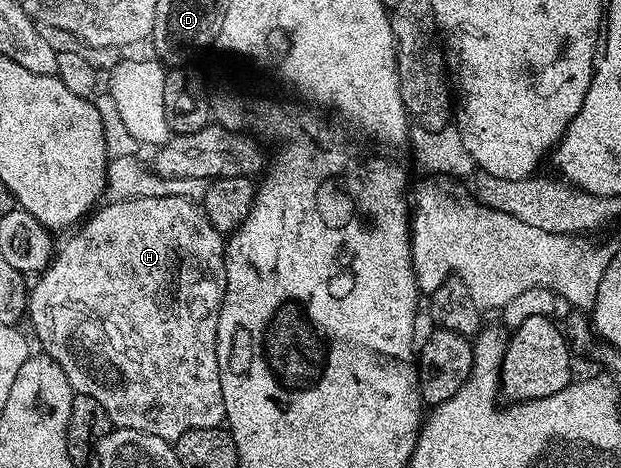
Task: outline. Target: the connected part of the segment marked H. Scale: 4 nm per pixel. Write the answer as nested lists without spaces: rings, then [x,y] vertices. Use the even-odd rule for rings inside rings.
[[[164,196],[164,197],[163,197],[163,198],[143,198],[143,197],[137,197],[137,198],[135,198],[135,199],[134,199],[134,200],[129,200],[129,201],[121,201],[121,202],[115,202],[115,203],[114,203],[114,204],[105,204],[105,205],[104,205],[104,206],[101,206],[101,207],[98,207],[98,208],[97,208],[97,209],[96,209],[96,211],[94,211],[94,212],[93,212],[93,213],[92,213],[92,215],[90,215],[90,216],[89,216],[89,217],[88,217],[88,219],[86,219],[86,220],[85,220],[85,221],[84,221],[84,223],[82,223],[82,224],[81,224],[81,225],[80,225],[80,227],[78,227],[78,228],[77,228],[77,229],[76,229],[76,231],[74,231],[74,232],[73,232],[73,233],[72,233],[72,235],[73,235],[73,234],[74,234],[74,236],[73,236],[73,237],[71,237],[71,238],[70,238],[70,240],[69,240],[69,241],[67,241],[67,242],[66,242],[66,244],[65,244],[65,245],[63,245],[63,246],[62,246],[62,248],[61,248],[61,245],[60,245],[60,247],[58,247],[58,248],[57,248],[57,249],[56,249],[56,252],[55,252],[55,255],[54,255],[54,257],[53,257],[53,259],[52,259],[52,260],[50,260],[50,262],[49,262],[49,266],[48,266],[48,268],[46,268],[46,269],[45,269],[45,271],[44,271],[44,272],[42,272],[42,273],[40,273],[40,275],[38,275],[38,276],[37,276],[37,277],[36,277],[36,280],[37,280],[37,285],[35,285],[35,286],[34,286],[34,288],[33,288],[33,285],[32,285],[32,288],[31,288],[31,291],[30,291],[30,292],[29,292],[29,306],[28,306],[28,309],[27,309],[27,320],[30,320],[30,322],[31,322],[31,323],[33,323],[33,332],[34,332],[34,333],[33,333],[33,332],[32,332],[32,335],[33,335],[33,336],[34,336],[34,337],[35,337],[35,340],[36,340],[36,336],[35,336],[35,335],[37,335],[37,340],[38,340],[38,342],[39,342],[39,343],[41,343],[41,344],[42,344],[42,346],[43,346],[43,347],[45,347],[45,348],[42,348],[42,349],[45,349],[45,350],[47,350],[47,354],[48,354],[48,355],[49,355],[49,356],[50,356],[50,357],[51,357],[51,359],[53,359],[53,360],[54,360],[54,361],[55,361],[55,362],[59,362],[59,366],[60,366],[60,367],[61,367],[61,369],[62,369],[62,370],[63,370],[63,374],[67,374],[67,382],[71,382],[71,386],[72,386],[72,387],[73,387],[73,390],[74,390],[74,393],[76,393],[76,395],[79,395],[79,396],[86,396],[86,397],[87,397],[87,398],[95,398],[95,402],[99,402],[99,406],[103,406],[103,407],[104,407],[104,408],[105,408],[105,409],[106,409],[106,410],[107,410],[107,414],[108,414],[108,415],[109,415],[109,422],[110,422],[110,425],[113,425],[113,426],[116,426],[116,427],[119,427],[119,428],[130,428],[130,429],[131,429],[131,430],[139,430],[139,431],[140,431],[140,432],[146,432],[146,433],[147,433],[147,434],[151,434],[151,435],[152,435],[152,436],[158,436],[158,437],[159,437],[159,438],[163,438],[163,439],[164,439],[164,440],[167,440],[167,441],[170,441],[170,442],[175,442],[175,441],[176,441],[176,440],[177,440],[177,439],[178,439],[178,438],[180,438],[180,437],[181,437],[181,436],[182,436],[182,435],[183,435],[183,434],[187,434],[187,430],[203,430],[203,429],[204,429],[204,428],[216,428],[216,427],[218,427],[218,425],[220,425],[220,424],[221,424],[221,423],[222,423],[222,421],[224,421],[224,420],[225,420],[225,403],[224,403],[224,402],[223,402],[223,386],[219,386],[219,358],[218,358],[218,357],[217,357],[217,323],[218,323],[218,322],[219,322],[219,314],[220,314],[220,313],[221,313],[221,307],[222,307],[222,306],[223,306],[223,298],[224,298],[224,297],[225,297],[225,245],[226,245],[226,243],[227,243],[227,240],[226,240],[226,237],[225,237],[225,236],[224,236],[224,235],[222,235],[222,233],[219,233],[219,232],[217,232],[217,231],[216,231],[216,230],[215,230],[215,226],[211,226],[211,222],[210,222],[210,221],[209,221],[209,220],[208,220],[208,218],[206,218],[206,217],[205,217],[205,213],[204,213],[204,211],[202,211],[202,209],[201,209],[201,208],[200,208],[200,207],[198,207],[198,205],[197,205],[197,208],[196,208],[196,206],[195,206],[195,205],[193,205],[193,204],[196,204],[196,203],[194,203],[194,201],[193,201],[193,200],[192,200],[192,199],[189,199],[189,198],[186,198],[186,197],[184,197],[184,196]],[[111,304],[113,304],[113,306],[115,306],[115,304],[117,304],[117,314],[125,314],[125,338],[123,338],[123,340],[131,340],[131,338],[127,338],[127,336],[133,336],[133,342],[113,342],[113,340],[109,340],[109,336],[107,336],[107,334],[105,334],[105,332],[103,332],[103,324],[105,324],[105,326],[109,326],[109,322],[107,322],[107,320],[111,320],[111,318],[107,318],[107,316],[109,316],[109,314],[115,314],[115,308],[111,308]],[[83,306],[87,306],[87,316],[89,316],[89,320],[91,320],[91,322],[93,322],[93,318],[97,318],[97,320],[99,320],[99,324],[93,324],[93,328],[95,328],[95,332],[99,332],[99,336],[101,336],[101,338],[99,338],[99,340],[105,340],[105,342],[99,342],[99,352],[101,352],[101,350],[103,350],[103,348],[105,348],[105,354],[109,354],[109,356],[105,356],[105,360],[109,360],[109,362],[111,362],[111,366],[115,366],[115,364],[117,364],[117,366],[121,366],[121,368],[123,368],[123,370],[121,370],[121,368],[119,368],[119,370],[117,370],[117,368],[113,368],[113,370],[111,370],[111,368],[105,368],[105,370],[107,370],[107,372],[85,372],[85,358],[81,358],[81,366],[75,366],[75,360],[73,360],[73,358],[71,358],[71,354],[67,354],[67,336],[69,336],[69,338],[73,338],[73,336],[79,336],[79,332],[77,332],[77,330],[75,330],[75,328],[73,328],[73,326],[75,326],[75,324],[77,324],[77,322],[67,322],[67,318],[71,318],[71,320],[77,320],[77,318],[81,318],[81,324],[83,324]]]

